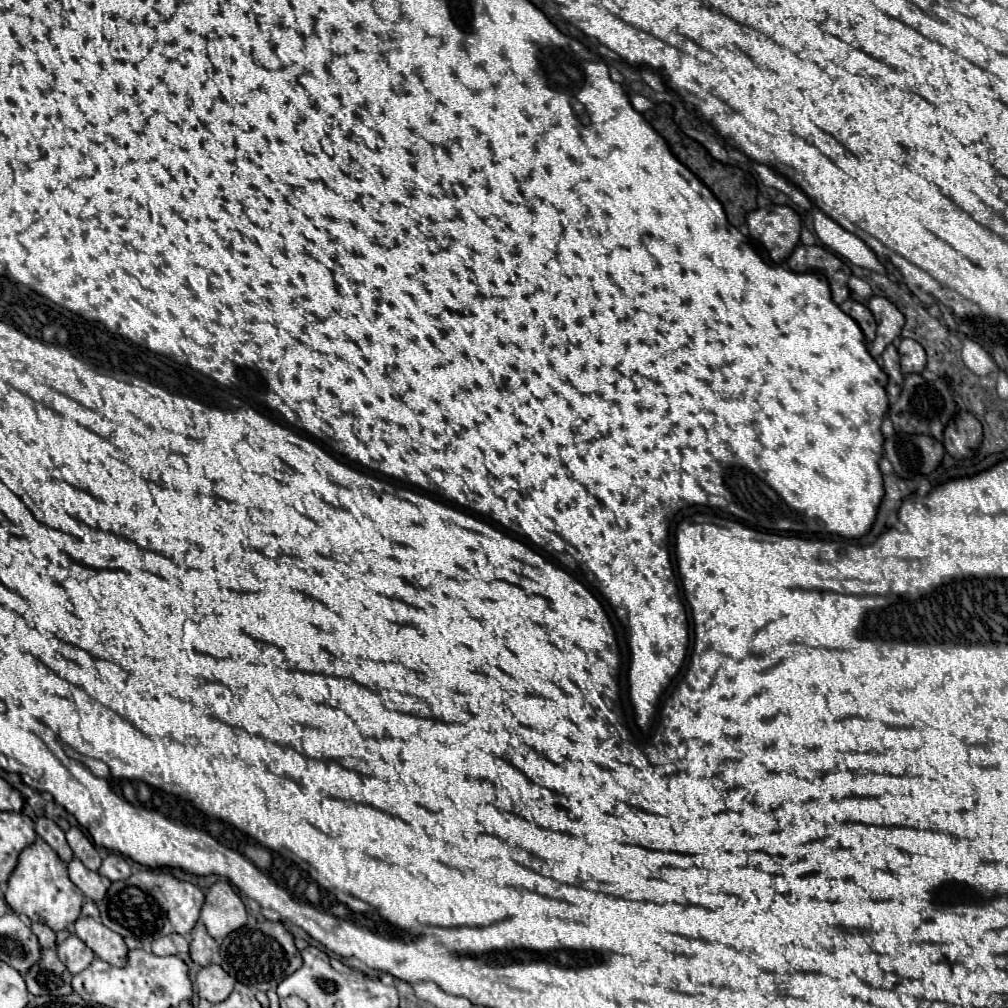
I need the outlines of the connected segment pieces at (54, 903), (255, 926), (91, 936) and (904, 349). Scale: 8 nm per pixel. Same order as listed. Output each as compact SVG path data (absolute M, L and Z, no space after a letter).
M35 839L35 843L19 853L17 867L9 877L5 901L17 915L25 915L31 921L41 921L49 925L53 931L61 931L79 917L83 893L77 885L71 883L67 875L67 865L59 861L59 857L55 857L55 851L43 839Z
M251 921L241 929L229 933L221 943L221 967L239 983L247 987L255 987L257 991L271 991L303 965L301 953L293 943L291 933L283 927L283 923L273 921Z
M79 917L75 921L75 933L87 943L87 947L103 961L119 967L127 963L127 945L119 933L107 929L91 917Z
M901 339L899 347L899 357L901 357L901 371L903 373L921 373L927 363L925 349L913 341L913 339Z

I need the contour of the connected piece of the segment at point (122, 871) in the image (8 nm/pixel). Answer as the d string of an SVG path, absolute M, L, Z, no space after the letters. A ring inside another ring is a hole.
M109 853L103 859L103 865L99 867L99 875L111 879L111 881L119 881L119 879L127 879L131 875L131 867L125 861L125 857L117 855L117 853Z

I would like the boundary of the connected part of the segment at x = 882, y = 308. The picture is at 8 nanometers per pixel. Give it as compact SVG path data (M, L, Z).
M871 297L867 307L871 309L875 321L877 321L877 337L873 341L871 347L871 355L879 357L883 353L883 349L895 341L895 337L899 337L905 317L901 315L901 311L887 301L885 297Z

